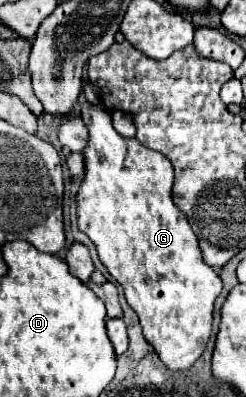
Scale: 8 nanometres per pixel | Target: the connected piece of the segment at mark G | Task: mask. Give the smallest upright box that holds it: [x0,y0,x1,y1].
[76,101,222,371]

